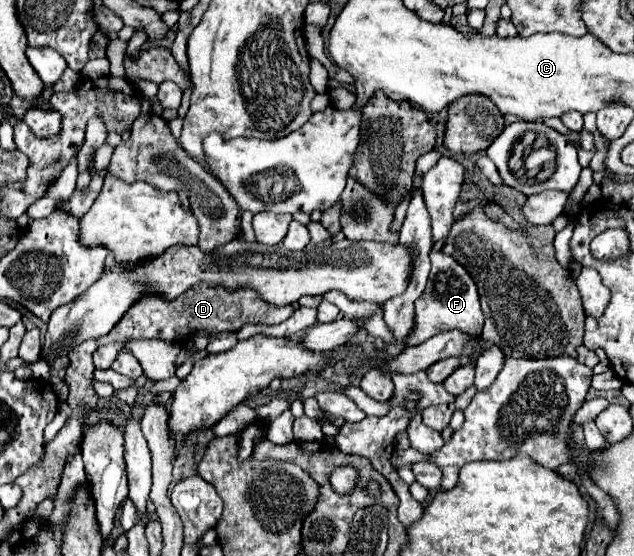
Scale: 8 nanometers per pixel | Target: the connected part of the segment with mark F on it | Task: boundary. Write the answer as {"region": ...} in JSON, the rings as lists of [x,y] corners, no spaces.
{"region":[[[435,250],[429,256],[431,256],[429,282],[421,298],[417,298],[415,302],[415,328],[413,328],[413,334],[405,338],[405,344],[417,346],[443,330],[461,330],[469,334],[471,338],[479,338],[481,328],[483,328],[483,314],[481,314],[477,286],[473,278],[451,256],[443,252],[435,252]]]}

